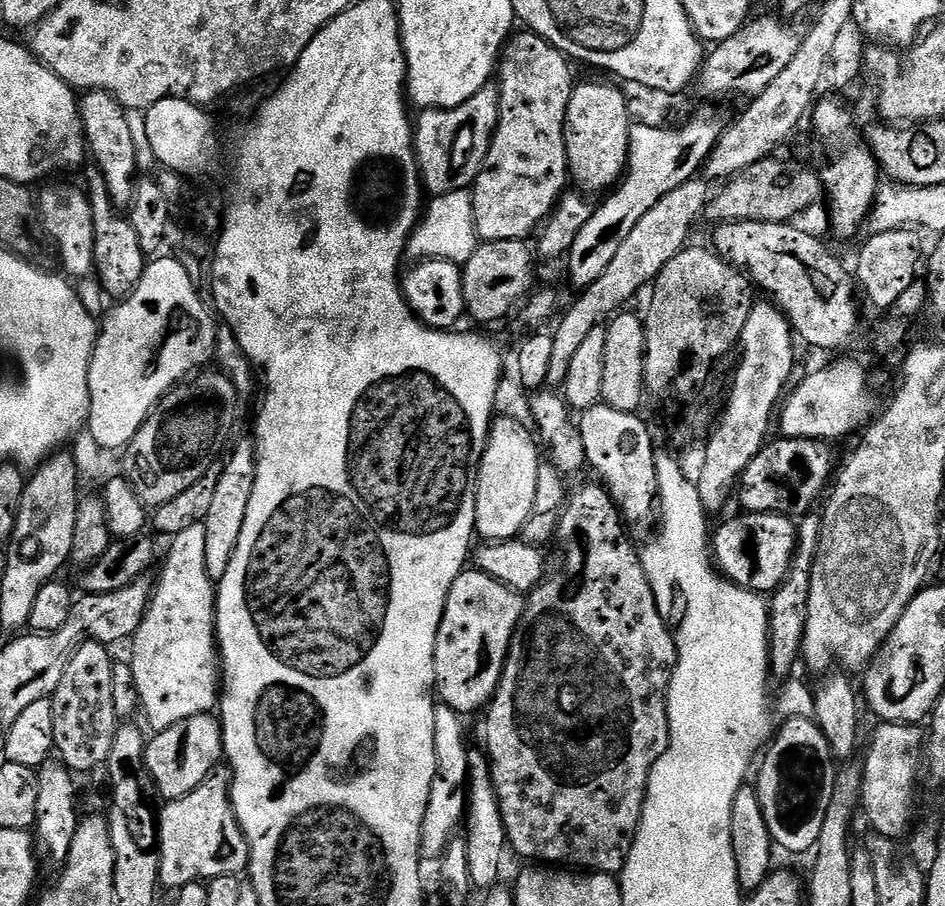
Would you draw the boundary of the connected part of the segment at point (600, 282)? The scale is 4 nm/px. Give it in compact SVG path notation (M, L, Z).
M693 178L682 182L682 186L678 186L678 190L670 190L670 194L663 196L658 202L658 206L653 206L651 210L646 210L646 214L642 214L638 226L634 226L634 230L630 230L630 234L626 237L626 242L622 242L622 246L618 246L618 254L614 254L614 262L610 262L610 266L606 266L606 271L603 272L602 278L598 278L589 288L583 289L577 295L580 297L569 306L568 313L566 313L566 308L563 315L559 317L559 320L561 319L560 325L557 326L556 332L553 331L551 333L551 338L554 342L554 351L550 357L549 385L563 385L566 374L570 370L570 361L574 359L574 354L578 354L578 346L582 346L582 342L588 337L590 330L601 327L613 313L623 309L627 305L624 303L639 288L646 287L645 289L647 289L655 281L656 276L662 270L662 266L666 266L666 262L670 262L670 258L674 258L674 254L681 252L689 243L688 231L695 226L696 219L698 221L701 219L704 207L708 205L710 199L708 184L706 181L700 179Z

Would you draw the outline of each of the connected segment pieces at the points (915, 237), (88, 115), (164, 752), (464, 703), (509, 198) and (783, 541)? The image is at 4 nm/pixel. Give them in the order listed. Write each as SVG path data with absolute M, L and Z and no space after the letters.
M907 227L882 231L869 235L869 239L861 248L854 267L854 278L857 287L864 292L867 304L881 312L892 308L899 295L912 284L916 266L922 254L923 233Z
M88 90L80 100L80 117L84 123L84 136L88 139L91 159L96 159L93 160L95 167L100 169L102 178L106 178L106 188L110 190L112 201L121 210L127 209L136 196L136 171L140 168L140 152L136 149L138 132L132 129L128 116L126 109L108 92Z
M207 714L186 718L164 731L157 731L147 741L144 761L152 775L155 791L164 795L165 801L177 800L190 794L206 777L217 771L224 756L224 731L215 715Z
M465 570L454 578L450 594L446 598L446 610L438 626L438 638L434 642L435 691L443 703L461 714L487 709L492 696L498 690L504 663L510 650L510 642L516 633L516 627L524 616L526 600L514 588L508 588L485 572Z
M520 30L507 41L504 53L498 56L500 117L488 147L484 165L470 189L474 206L476 235L481 241L523 240L535 233L552 214L568 184L569 170L563 123L570 103L574 79L569 57L546 42L537 32Z
M750 512L739 514L733 520L728 520L720 529L715 529L710 540L710 548L714 553L714 564L727 579L739 588L749 588L752 592L771 594L786 578L792 565L792 555L796 553L797 521L791 515L779 512Z

